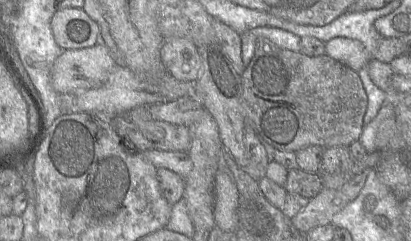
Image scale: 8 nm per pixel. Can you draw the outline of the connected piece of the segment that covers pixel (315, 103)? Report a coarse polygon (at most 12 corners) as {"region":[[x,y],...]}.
{"region":[[256,39],[245,125],[278,150],[349,147],[358,72]]}

